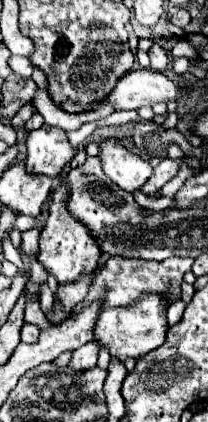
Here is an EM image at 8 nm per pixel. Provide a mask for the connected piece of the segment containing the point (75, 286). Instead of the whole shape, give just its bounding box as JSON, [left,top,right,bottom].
[46,254,112,324]

